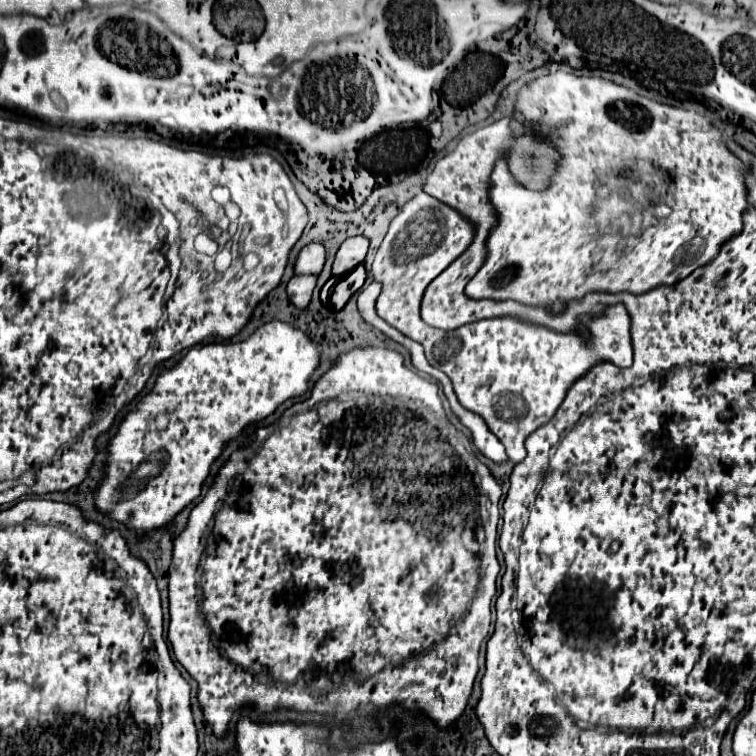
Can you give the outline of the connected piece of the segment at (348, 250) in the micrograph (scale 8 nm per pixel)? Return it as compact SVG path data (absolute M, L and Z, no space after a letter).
M355 236L355 238L349 238L347 242L343 242L337 252L337 258L333 262L333 274L335 276L345 274L345 272L353 270L357 264L361 264L365 260L367 248L369 248L369 240L361 238L361 236Z

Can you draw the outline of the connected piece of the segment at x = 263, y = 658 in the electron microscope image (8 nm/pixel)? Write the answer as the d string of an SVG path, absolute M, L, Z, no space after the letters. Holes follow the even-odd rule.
M357 346L357 348L351 348L349 352L339 354L339 356L335 358L333 366L315 382L311 396L309 396L303 404L293 404L291 408L284 412L283 416L291 416L291 418L287 418L287 420L279 418L279 420L277 420L275 424L271 424L271 426L257 428L255 430L255 441L249 444L249 446L237 448L237 450L231 454L231 458L229 458L229 460L225 462L225 466L219 470L219 474L217 474L217 478L215 478L215 484L209 488L207 496L205 496L199 504L193 506L185 530L183 530L183 532L175 538L175 542L173 542L173 558L171 558L171 566L169 566L169 614L171 614L171 624L169 624L169 634L167 634L167 638L171 640L171 646L173 646L173 652L175 652L177 662L191 674L191 678L197 680L197 686L199 686L199 692L197 692L199 706L201 706L201 710L203 710L205 722L213 728L213 734L215 734L217 738L225 738L225 734L227 734L227 730L229 730L229 722L231 722L235 710L241 710L241 708L251 706L251 708L253 708L257 714L261 714L261 716L263 716L263 714L269 714L269 710L273 710L273 706L275 706L275 710L281 710L283 704L279 704L277 700L273 702L273 690L275 690L275 686L279 686L279 682L275 682L275 680L281 680L281 682L287 682L287 684L295 684L295 682L299 682L301 678L305 680L305 684L307 684L307 694L309 694L311 700L305 700L303 706L293 706L293 704L291 704L291 706L285 706L285 708L289 708L289 710L297 710L297 712L309 712L309 710L311 710L311 712L317 712L317 714L327 714L327 716L349 716L349 718L351 718L351 716L357 712L357 708L359 708L361 704L373 704L373 708L377 708L377 714L375 714L373 720L365 720L363 728L367 728L367 730L381 730L379 720L385 718L385 712L383 712L383 710L385 710L387 706L391 706L391 704L401 704L403 708L407 708L407 710L411 710L411 712L421 712L423 716L427 716L429 720L433 720L435 726L437 726L439 730L447 730L449 726L453 726L453 724L459 720L459 716L463 714L463 710L465 710L465 706L467 706L467 702L469 702L469 698L471 698L473 682L475 682L475 676L477 676L477 672L479 672L479 662L477 662L477 660L479 660L479 646L481 646L483 638L485 638L487 632L489 632L489 614L491 614L489 608L491 608L492 598L495 596L495 590L497 590L497 588L495 588L495 580L497 580L497 574L499 574L499 562L497 562L497 554L495 554L495 546L497 546L495 542L497 542L497 518L499 518L497 504L499 504L499 498L501 498L501 486L497 486L497 482L493 482L493 486L491 486L489 482L483 484L483 474L489 476L489 470L487 470L487 466L483 466L481 460L477 458L471 440L469 440L463 432L459 432L459 430L451 424L451 420L447 418L447 414L445 414L445 410L443 410L443 402L441 402L441 398L439 398L439 394L437 394L437 384L433 384L433 382L421 378L419 374L415 374L413 370L409 370L403 362L405 362L405 360L403 360L403 356L401 356L397 350L379 348L379 346L363 346L363 348ZM197 588L199 588L199 608L201 608L201 612L203 612L205 618L201 618L201 612L197 610ZM215 648L219 648L219 652L221 652L229 662L233 662L235 666L239 666L239 668L245 670L247 674L241 672L241 670L233 670L233 666L229 666L229 662L225 662L225 658L221 658L221 654L219 654Z

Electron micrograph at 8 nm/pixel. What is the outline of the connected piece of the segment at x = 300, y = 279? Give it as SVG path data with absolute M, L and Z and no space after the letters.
M305 274L305 276L293 276L287 284L287 294L289 294L289 300L297 306L297 308L307 308L309 302L311 302L311 294L313 294L313 288L317 284L317 276L311 276L311 274Z

